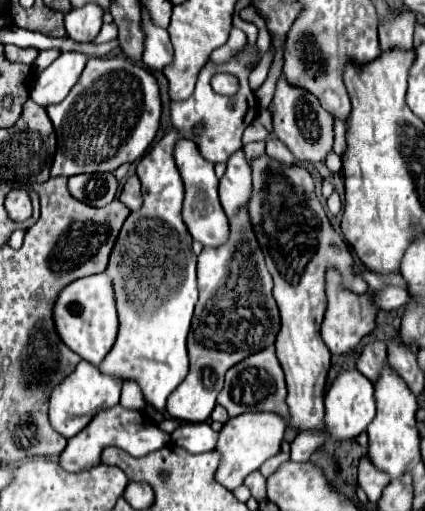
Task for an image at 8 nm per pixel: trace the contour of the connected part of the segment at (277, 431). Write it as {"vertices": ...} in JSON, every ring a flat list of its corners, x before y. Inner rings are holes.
{"vertices":[[243,413,243,415,229,419,223,425,223,429,219,433,219,441,217,441,217,451,221,453,221,463,215,473,215,479,229,491,237,489,249,473,257,471,269,457,273,457,281,451,285,427,287,427,285,419,275,413]]}

